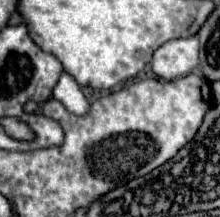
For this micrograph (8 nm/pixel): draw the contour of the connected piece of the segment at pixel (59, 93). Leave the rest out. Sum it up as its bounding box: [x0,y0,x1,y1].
[54,72,88,116]

